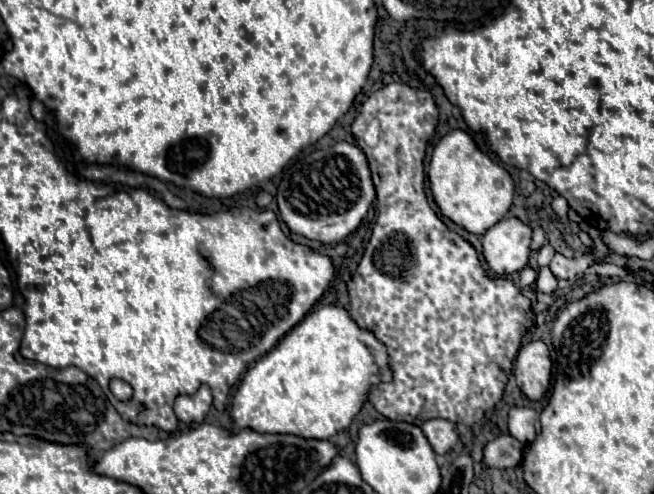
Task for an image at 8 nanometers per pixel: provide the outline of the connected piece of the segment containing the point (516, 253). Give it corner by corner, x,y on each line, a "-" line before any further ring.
518,218
500,220
482,238
482,256
498,276
512,276
528,264
532,230

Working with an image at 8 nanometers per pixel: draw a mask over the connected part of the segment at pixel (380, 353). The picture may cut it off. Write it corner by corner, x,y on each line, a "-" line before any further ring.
322,306
310,312
296,328
292,328
266,356
262,356
244,374
230,406
232,432
244,428
266,434
294,434
300,438
328,440
340,430
346,430
352,418
366,402
370,384
390,380
388,356
372,332
360,330
346,310
336,306

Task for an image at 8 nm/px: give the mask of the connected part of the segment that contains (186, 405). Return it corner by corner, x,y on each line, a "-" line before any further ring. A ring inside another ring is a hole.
202,384
196,394
178,396
174,402
174,412
176,412
178,420
182,420
186,424
202,424
210,406
212,406
210,388
206,384

